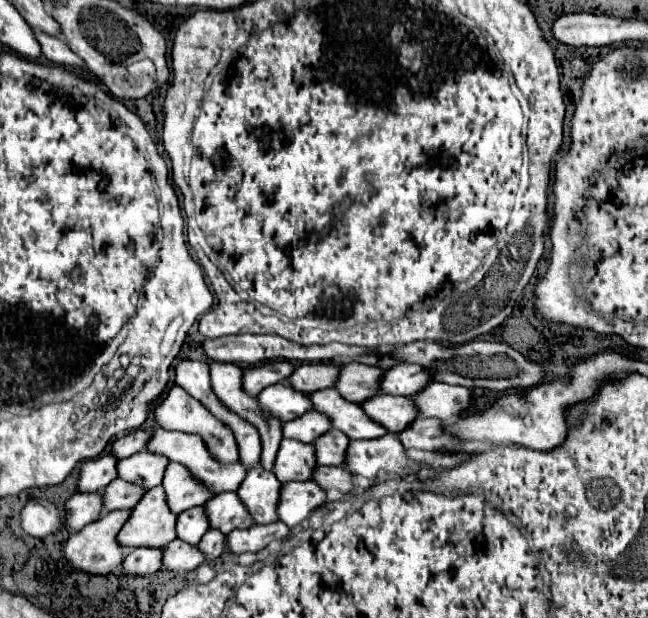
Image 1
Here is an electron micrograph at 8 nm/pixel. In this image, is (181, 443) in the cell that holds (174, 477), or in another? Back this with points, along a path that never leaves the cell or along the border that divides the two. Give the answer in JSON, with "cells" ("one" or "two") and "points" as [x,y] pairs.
{"cells":"two","points":[[170,461],[180,462],[181,464],[184,464],[199,480],[202,480],[207,485],[207,488],[210,489],[212,493],[215,493],[216,495]]}

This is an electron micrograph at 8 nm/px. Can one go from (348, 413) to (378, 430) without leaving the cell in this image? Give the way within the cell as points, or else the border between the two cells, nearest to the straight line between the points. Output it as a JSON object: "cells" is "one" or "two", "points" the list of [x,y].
{"cells":"one","points":[[360,426]]}

